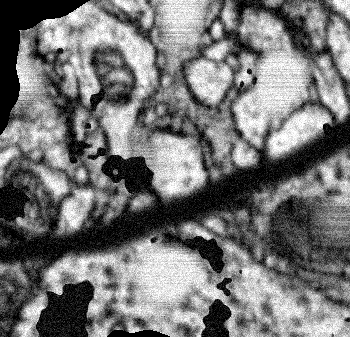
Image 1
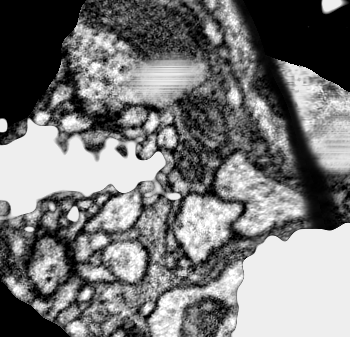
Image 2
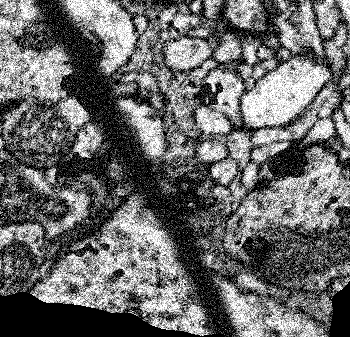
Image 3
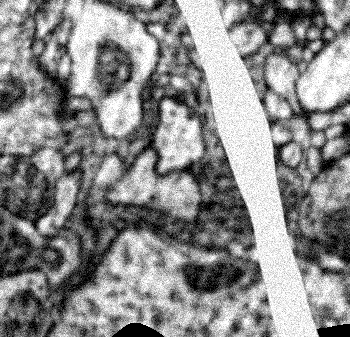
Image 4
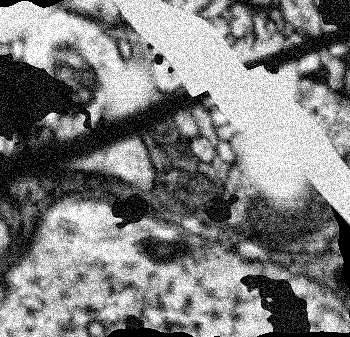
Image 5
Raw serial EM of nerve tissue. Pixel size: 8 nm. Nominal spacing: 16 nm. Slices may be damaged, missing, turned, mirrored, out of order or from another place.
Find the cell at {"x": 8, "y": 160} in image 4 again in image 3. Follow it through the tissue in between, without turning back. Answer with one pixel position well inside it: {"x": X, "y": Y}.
{"x": 38, "y": 132}

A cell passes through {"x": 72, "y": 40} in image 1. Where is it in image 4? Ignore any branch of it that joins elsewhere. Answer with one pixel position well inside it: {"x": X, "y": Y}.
{"x": 112, "y": 54}

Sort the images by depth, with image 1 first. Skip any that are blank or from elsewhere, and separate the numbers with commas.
1, 2, 5, 3, 4

